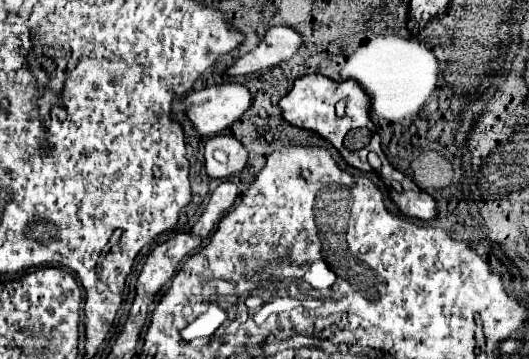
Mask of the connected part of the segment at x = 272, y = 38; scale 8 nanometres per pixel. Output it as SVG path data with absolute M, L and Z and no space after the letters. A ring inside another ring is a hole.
M269 27L261 43L251 53L237 59L235 65L227 69L227 75L231 77L249 75L261 69L275 67L281 61L291 59L301 47L301 43L303 43L303 37L291 27Z

